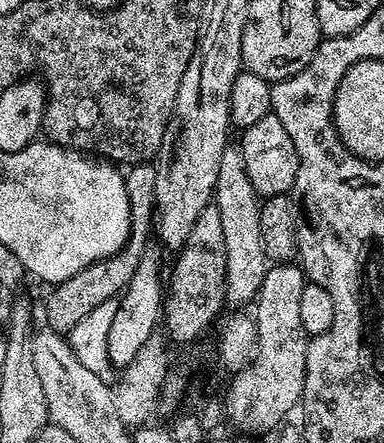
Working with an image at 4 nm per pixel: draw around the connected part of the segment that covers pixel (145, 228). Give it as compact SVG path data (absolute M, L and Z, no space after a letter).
M135 164L125 172L125 189L128 190L130 229L128 241L112 257L100 259L88 265L79 273L55 284L46 301L47 328L58 334L68 335L81 318L86 317L97 305L119 296L125 290L132 274L143 256L147 254L148 239L154 231L155 207L155 166L153 164Z

